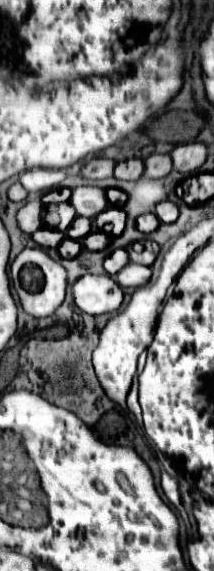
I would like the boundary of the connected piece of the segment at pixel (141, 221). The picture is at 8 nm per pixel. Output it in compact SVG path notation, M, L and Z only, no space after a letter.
M143 214L141 218L137 218L137 230L149 234L149 232L155 232L159 228L159 218L155 214Z

